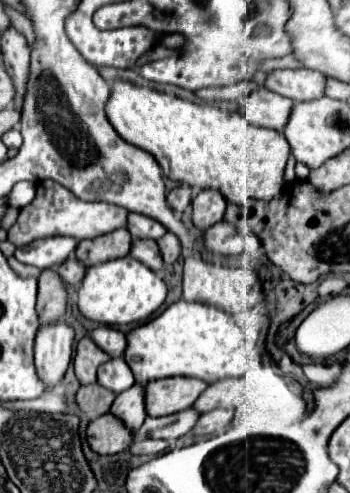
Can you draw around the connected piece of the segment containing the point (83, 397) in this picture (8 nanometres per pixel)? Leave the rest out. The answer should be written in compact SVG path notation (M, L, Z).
M98 383L92 385L82 385L76 391L76 405L80 407L80 411L84 411L90 419L96 419L104 413L110 411L110 405L114 403L116 393L104 389Z

